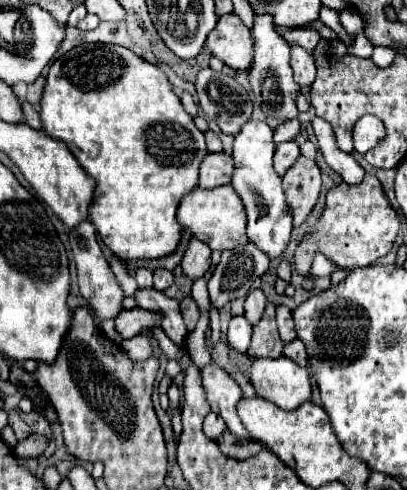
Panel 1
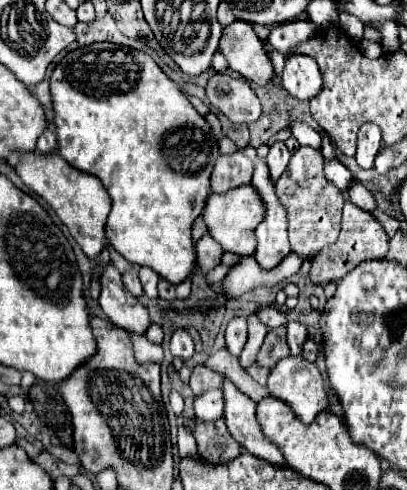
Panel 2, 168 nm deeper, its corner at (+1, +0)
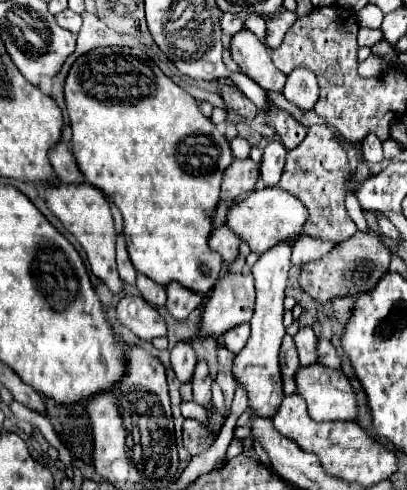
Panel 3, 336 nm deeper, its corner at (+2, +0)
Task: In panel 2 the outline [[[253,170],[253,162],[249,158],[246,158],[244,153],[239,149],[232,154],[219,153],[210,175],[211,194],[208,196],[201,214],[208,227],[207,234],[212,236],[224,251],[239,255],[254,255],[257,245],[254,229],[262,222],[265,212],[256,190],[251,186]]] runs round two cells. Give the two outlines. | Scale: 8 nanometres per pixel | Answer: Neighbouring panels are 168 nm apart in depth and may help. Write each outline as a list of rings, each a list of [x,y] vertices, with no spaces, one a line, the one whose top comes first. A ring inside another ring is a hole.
[[[239,149],[232,154],[219,153],[210,175],[211,193],[223,194],[244,184],[251,184],[253,162]]]
[[[244,184],[223,194],[211,193],[204,204],[201,216],[208,227],[207,234],[212,236],[224,251],[254,255],[257,245],[254,229],[262,222],[264,212],[264,206],[254,187]]]

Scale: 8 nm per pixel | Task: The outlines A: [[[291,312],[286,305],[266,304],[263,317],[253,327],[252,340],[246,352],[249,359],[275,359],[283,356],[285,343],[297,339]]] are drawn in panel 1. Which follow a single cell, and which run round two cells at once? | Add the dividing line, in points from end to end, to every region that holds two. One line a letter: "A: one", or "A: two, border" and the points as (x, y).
A: two, border (276, 305), (275, 320), (277, 331), (284, 343)

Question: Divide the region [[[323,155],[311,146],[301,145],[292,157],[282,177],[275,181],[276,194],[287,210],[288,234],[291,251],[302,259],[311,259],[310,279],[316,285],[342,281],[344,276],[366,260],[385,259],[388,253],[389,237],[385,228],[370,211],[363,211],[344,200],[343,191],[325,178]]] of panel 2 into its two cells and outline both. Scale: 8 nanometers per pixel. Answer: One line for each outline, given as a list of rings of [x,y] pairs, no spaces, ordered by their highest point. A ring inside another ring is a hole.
[[[301,145],[282,177],[275,181],[276,194],[287,210],[291,251],[302,259],[312,259],[322,248],[330,247],[341,230],[344,194],[325,178],[323,155],[311,146]]]
[[[346,200],[343,203],[341,230],[338,239],[330,247],[322,248],[311,259],[310,279],[316,285],[326,285],[328,282],[342,281],[344,276],[366,260],[385,259],[388,253],[389,237],[385,228],[370,211],[363,211]]]

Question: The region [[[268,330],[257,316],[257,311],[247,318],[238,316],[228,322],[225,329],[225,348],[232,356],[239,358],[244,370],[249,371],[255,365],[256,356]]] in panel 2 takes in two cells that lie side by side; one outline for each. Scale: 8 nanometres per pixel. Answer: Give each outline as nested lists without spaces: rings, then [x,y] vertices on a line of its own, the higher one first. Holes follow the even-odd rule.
[[[257,311],[247,317],[248,339],[239,357],[240,364],[244,370],[249,371],[251,366],[255,365],[256,356],[264,343],[268,330],[269,328],[267,328],[266,324],[263,324],[257,316]]]
[[[238,316],[234,318],[233,321],[228,322],[228,326],[226,326],[225,329],[225,348],[232,356],[235,358],[241,356],[247,339],[247,318]]]

